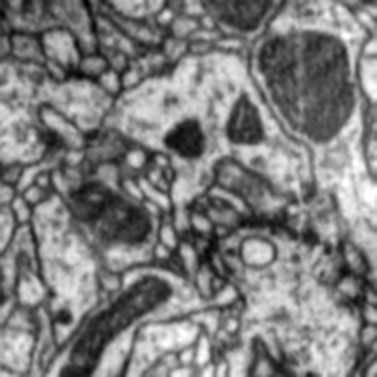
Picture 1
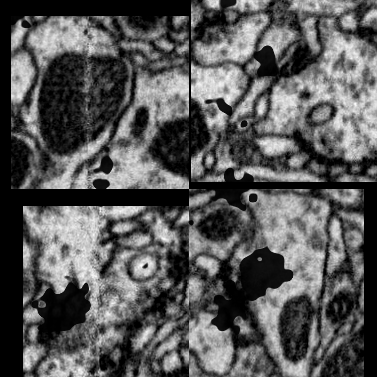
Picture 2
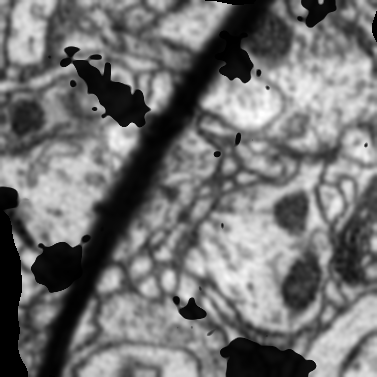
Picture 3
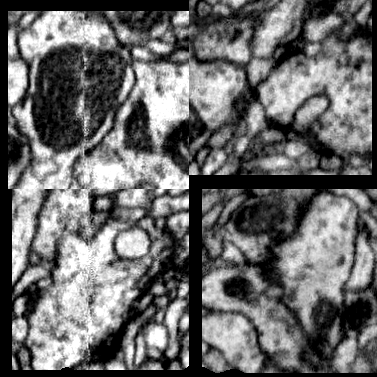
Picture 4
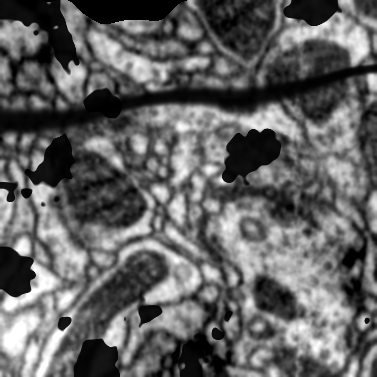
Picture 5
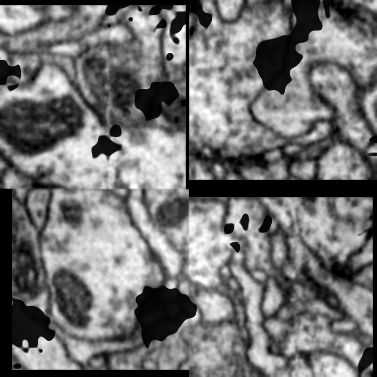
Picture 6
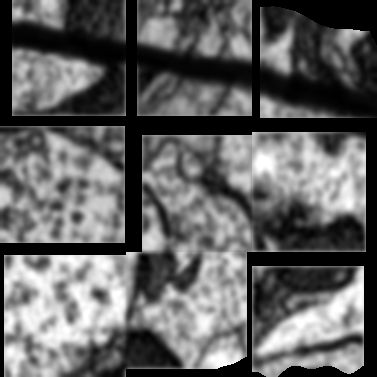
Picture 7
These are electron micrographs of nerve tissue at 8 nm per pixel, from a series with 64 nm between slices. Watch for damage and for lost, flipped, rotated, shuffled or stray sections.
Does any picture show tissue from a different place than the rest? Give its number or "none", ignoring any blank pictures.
7

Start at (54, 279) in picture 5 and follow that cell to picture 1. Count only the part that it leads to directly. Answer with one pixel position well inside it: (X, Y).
(31, 293)

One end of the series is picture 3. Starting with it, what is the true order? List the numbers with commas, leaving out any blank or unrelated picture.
3, 6, 2, 4, 1, 5

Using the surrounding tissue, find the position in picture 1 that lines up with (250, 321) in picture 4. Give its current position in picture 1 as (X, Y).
(139, 325)

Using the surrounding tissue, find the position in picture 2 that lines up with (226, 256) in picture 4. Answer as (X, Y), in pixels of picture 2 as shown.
(199, 259)

